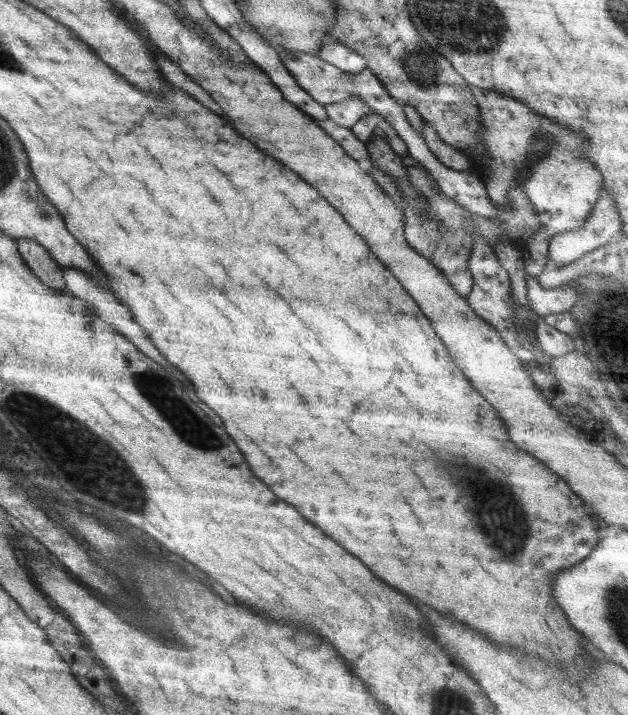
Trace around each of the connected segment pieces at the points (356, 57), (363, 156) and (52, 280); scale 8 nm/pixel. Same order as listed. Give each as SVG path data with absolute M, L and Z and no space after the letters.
M326 40L314 56L333 64L346 73L360 73L367 67L364 56L340 43L340 41Z
M314 119L314 123L317 124L317 126L320 126L326 133L328 133L338 144L348 153L352 158L356 159L358 163L360 164L360 168L362 170L368 172L370 169L372 169L372 161L370 159L370 155L368 155L368 149L366 149L366 145L364 145L363 142L360 142L358 138L356 138L356 135L350 131L348 128L340 127L336 122L330 119L326 120L316 120Z
M19 239L20 257L31 268L31 272L46 285L46 287L66 291L63 268L52 259L44 246L34 239Z

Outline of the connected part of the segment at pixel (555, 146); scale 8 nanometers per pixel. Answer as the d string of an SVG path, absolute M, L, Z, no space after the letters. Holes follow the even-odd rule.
M477 91L484 96L484 102L478 103L482 112L482 132L476 135L476 142L486 148L487 196L492 204L506 205L508 189L518 185L532 201L540 226L534 234L524 234L526 250L523 253L524 272L540 279L542 269L549 266L548 250L552 237L562 232L580 230L590 216L596 202L602 199L602 174L594 167L592 161L584 157L584 146L588 144L588 136L584 132L574 132L562 124L552 122L520 100L514 100L498 91ZM544 135L550 143L546 154L542 154L536 162L532 155L532 141Z

